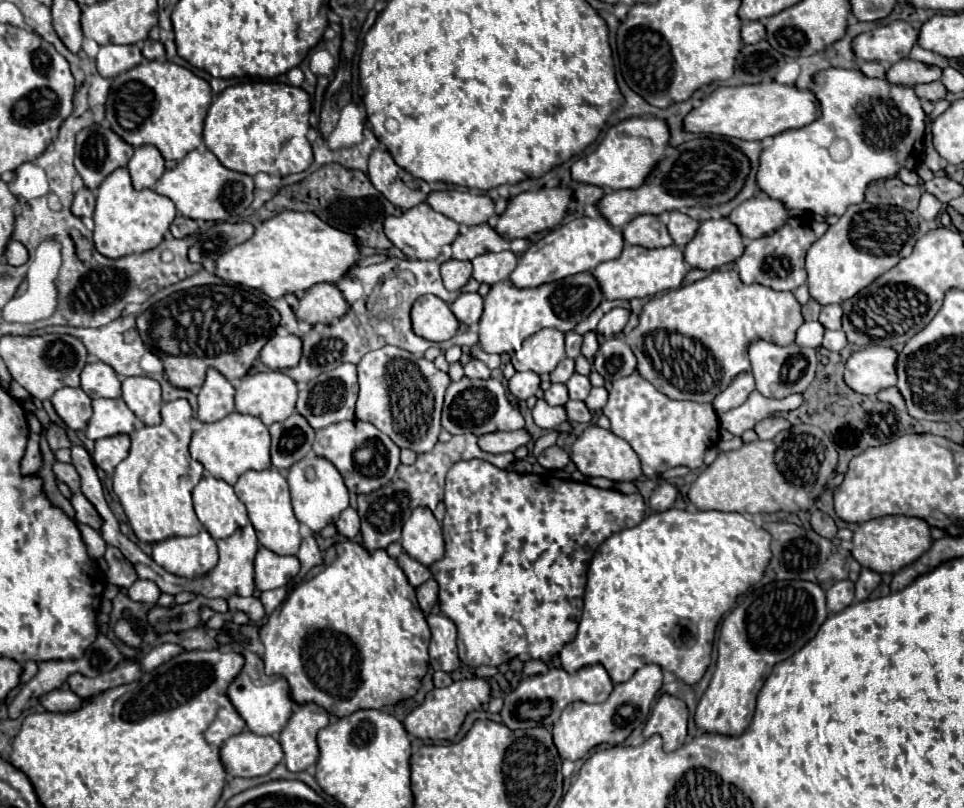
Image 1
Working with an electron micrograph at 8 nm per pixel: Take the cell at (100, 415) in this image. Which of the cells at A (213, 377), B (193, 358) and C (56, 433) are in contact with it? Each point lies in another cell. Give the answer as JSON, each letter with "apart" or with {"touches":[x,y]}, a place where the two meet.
{"A":"apart","B":"apart","C":"apart"}

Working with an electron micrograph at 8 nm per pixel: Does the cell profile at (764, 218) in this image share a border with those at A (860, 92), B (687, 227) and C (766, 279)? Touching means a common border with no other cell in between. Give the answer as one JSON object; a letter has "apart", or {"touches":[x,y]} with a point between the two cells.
{"A":{"touches":[775,198]},"B":"apart","C":{"touches":[769,234]}}

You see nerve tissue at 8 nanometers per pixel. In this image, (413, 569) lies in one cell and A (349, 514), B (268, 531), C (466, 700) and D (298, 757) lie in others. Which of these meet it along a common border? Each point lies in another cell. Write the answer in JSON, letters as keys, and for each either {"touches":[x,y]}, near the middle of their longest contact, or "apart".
{"A":"apart","B":"apart","C":"apart","D":{"touches":[405,574]}}

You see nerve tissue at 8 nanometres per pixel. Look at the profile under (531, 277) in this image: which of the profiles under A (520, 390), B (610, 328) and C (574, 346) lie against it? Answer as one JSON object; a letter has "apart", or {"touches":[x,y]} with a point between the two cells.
{"A":"apart","B":"apart","C":"apart"}

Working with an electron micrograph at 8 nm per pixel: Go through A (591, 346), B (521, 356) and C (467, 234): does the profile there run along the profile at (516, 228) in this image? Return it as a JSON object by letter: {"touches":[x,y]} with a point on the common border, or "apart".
{"A":"apart","B":"apart","C":{"touches":[500,235]}}

